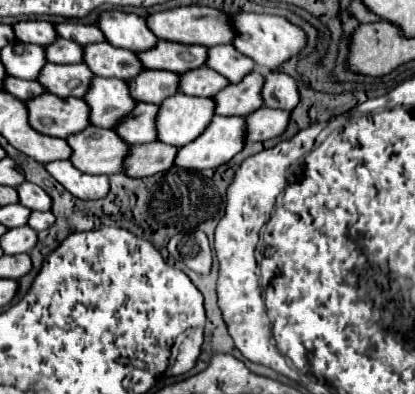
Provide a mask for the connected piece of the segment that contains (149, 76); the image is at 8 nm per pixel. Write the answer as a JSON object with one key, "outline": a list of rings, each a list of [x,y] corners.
{"outline":[[[141,70],[129,82],[129,94],[135,102],[161,104],[165,96],[177,94],[177,74],[165,70]]]}

